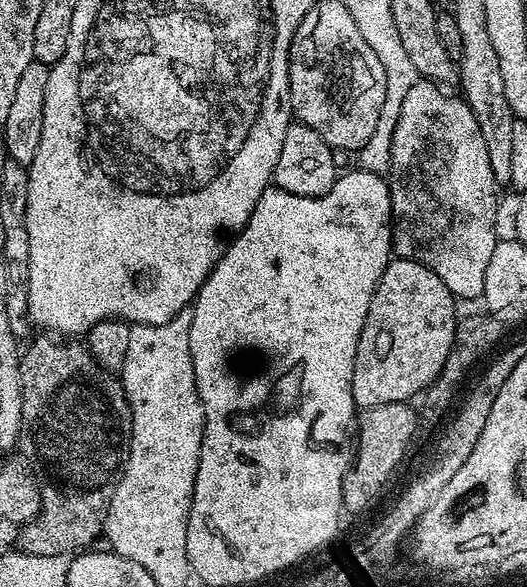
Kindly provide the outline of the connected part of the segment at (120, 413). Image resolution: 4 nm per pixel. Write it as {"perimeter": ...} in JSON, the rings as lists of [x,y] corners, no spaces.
{"perimeter":[[[38,335],[42,337],[35,336],[33,340],[29,342],[31,343],[30,346],[25,346],[24,352],[21,354],[21,361],[19,363],[19,371],[20,371],[20,391],[23,395],[23,419],[22,419],[22,426],[19,428],[19,435],[18,435],[18,444],[16,446],[17,452],[22,452],[26,458],[24,458],[25,464],[29,466],[32,470],[35,477],[38,479],[38,486],[42,488],[42,506],[40,507],[40,511],[38,512],[38,517],[34,521],[28,522],[27,525],[21,526],[20,532],[22,533],[18,537],[18,543],[16,543],[17,548],[21,550],[23,553],[30,553],[33,556],[60,556],[66,557],[67,555],[74,555],[77,554],[79,551],[86,551],[91,548],[90,545],[93,543],[97,537],[101,538],[104,533],[104,526],[106,524],[106,513],[110,510],[110,500],[112,499],[112,495],[116,491],[116,487],[118,486],[118,481],[123,475],[123,472],[126,468],[126,460],[128,459],[128,455],[130,454],[130,404],[128,403],[128,399],[126,398],[126,392],[122,389],[122,382],[119,380],[117,376],[113,372],[104,370],[98,366],[98,361],[95,357],[90,354],[89,348],[85,344],[79,343],[77,345],[77,340],[74,339],[59,339],[57,336],[54,335]]]}

